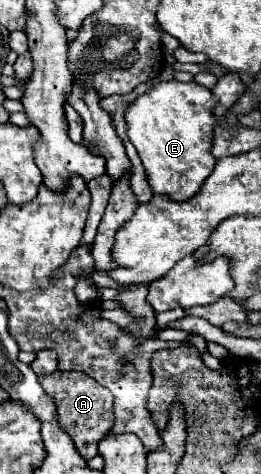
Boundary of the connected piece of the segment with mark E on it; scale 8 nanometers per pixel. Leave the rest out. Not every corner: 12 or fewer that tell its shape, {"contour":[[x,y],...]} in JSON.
{"contour":[[158,83],[126,111],[154,195],[186,201],[216,165],[216,105]]}

